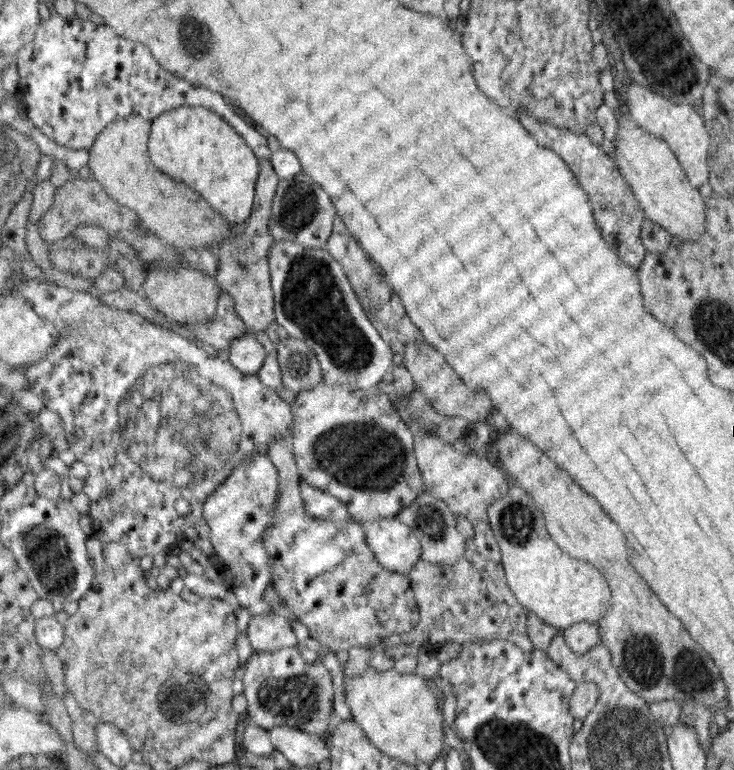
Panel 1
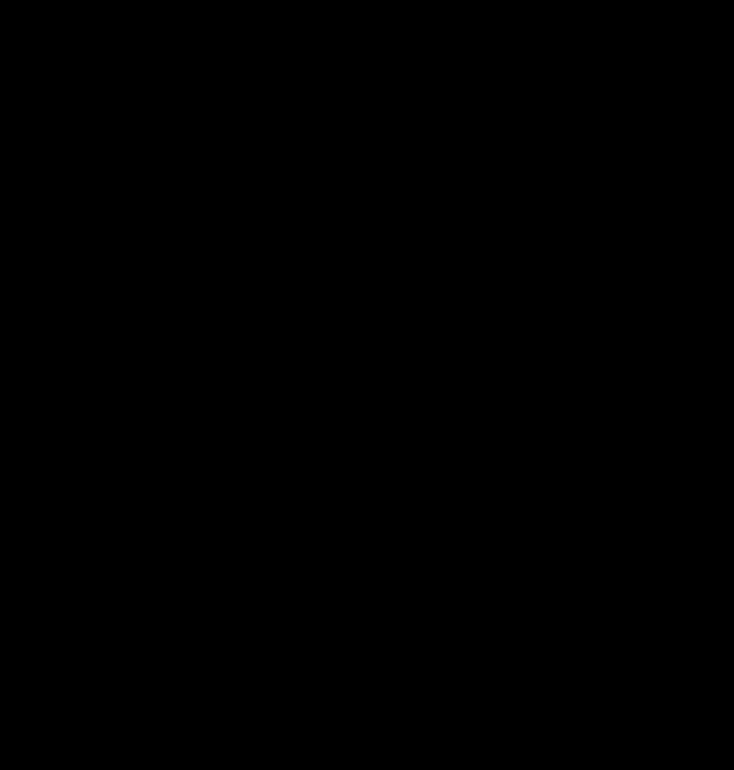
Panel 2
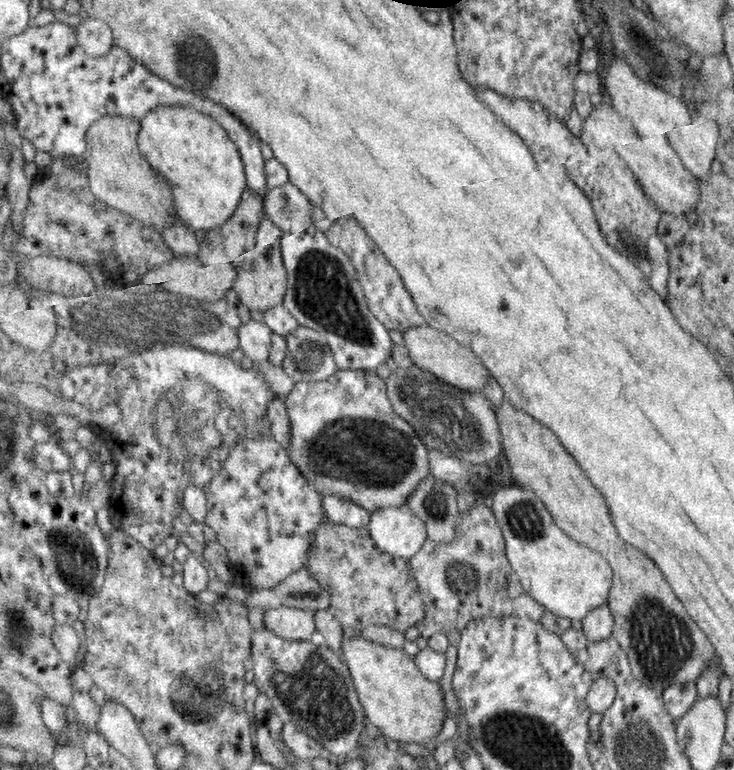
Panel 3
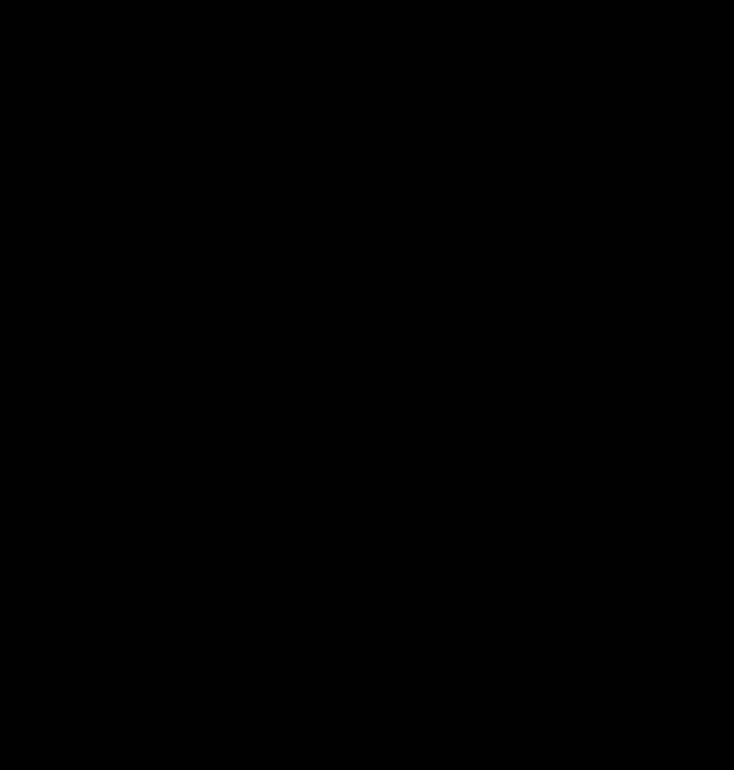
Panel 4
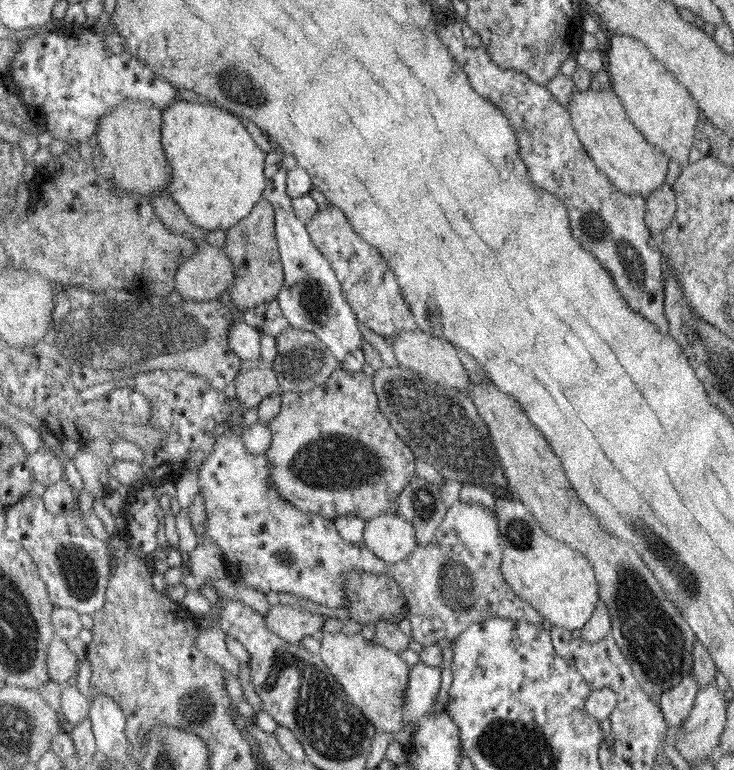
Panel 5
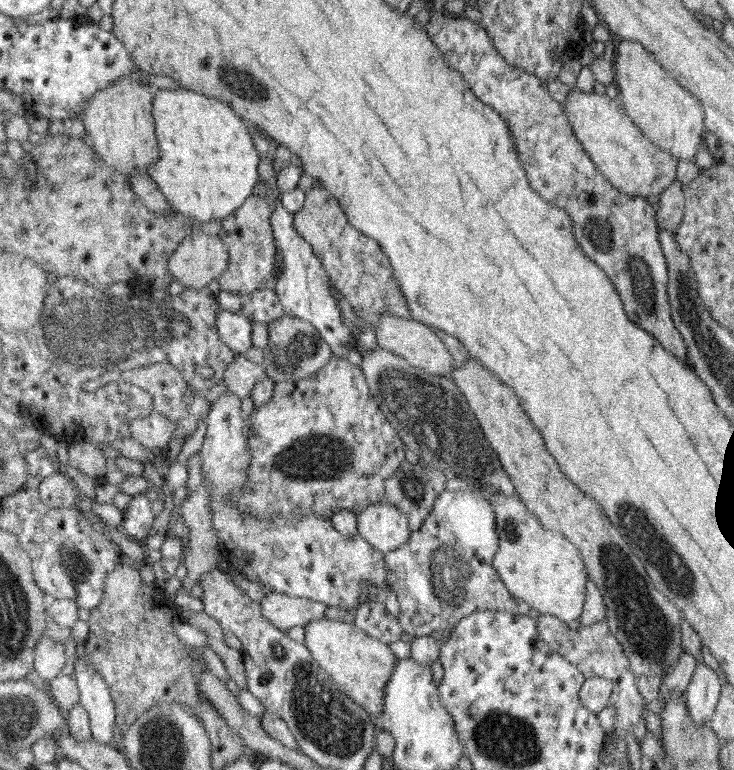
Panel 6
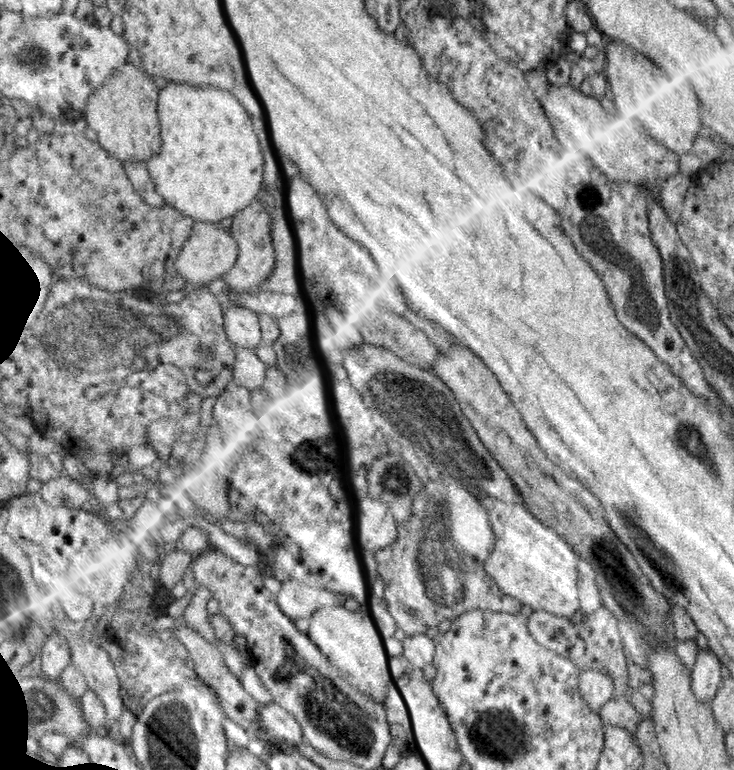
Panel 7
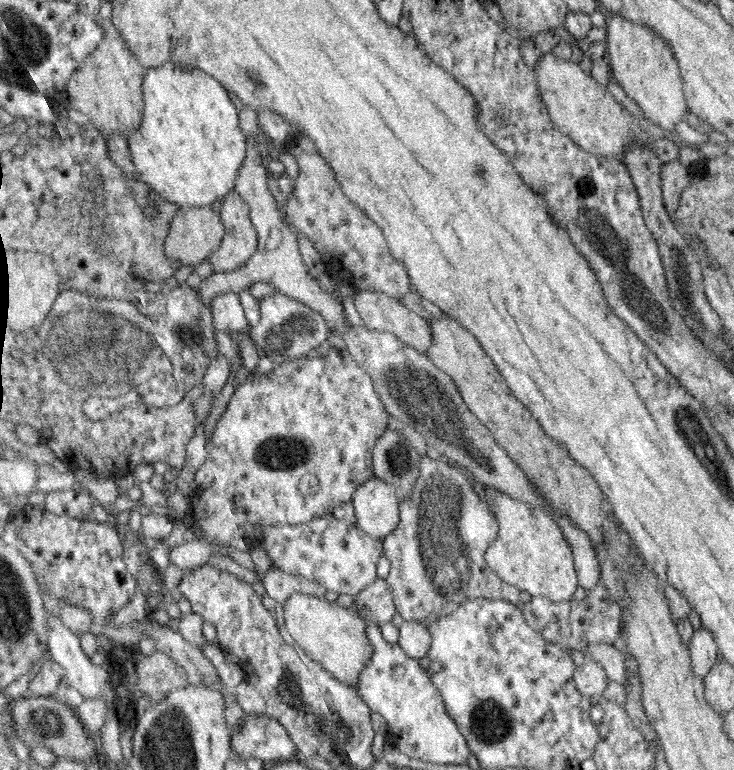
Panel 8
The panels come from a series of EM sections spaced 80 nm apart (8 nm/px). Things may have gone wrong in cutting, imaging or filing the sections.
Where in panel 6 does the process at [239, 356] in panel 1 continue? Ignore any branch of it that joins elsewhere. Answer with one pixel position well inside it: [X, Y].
[235, 330]

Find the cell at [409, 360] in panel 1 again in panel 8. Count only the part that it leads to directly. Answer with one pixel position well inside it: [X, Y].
[379, 311]

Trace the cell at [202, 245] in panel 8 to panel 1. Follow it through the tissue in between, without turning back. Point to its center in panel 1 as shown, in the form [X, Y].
[182, 294]

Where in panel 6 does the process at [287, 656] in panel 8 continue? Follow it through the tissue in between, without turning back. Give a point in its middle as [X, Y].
[331, 729]

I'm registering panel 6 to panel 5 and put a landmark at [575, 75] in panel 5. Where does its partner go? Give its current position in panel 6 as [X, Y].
[583, 83]

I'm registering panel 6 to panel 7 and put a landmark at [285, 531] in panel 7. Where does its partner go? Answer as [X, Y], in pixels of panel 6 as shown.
[266, 538]

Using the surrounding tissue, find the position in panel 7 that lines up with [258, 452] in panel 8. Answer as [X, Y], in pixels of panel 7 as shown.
[288, 457]

